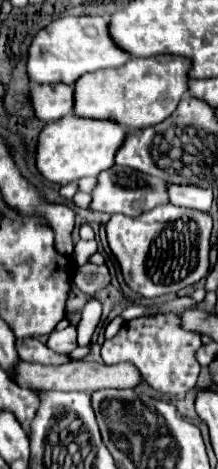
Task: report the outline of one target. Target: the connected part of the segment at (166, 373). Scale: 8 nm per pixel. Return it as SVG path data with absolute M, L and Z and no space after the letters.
M159 314L153 318L135 318L125 322L123 328L101 346L101 356L105 364L133 364L143 380L157 392L163 394L185 394L189 392L199 376L199 362L195 360L195 350L201 346L201 336L197 332L185 332L179 326L177 314Z

